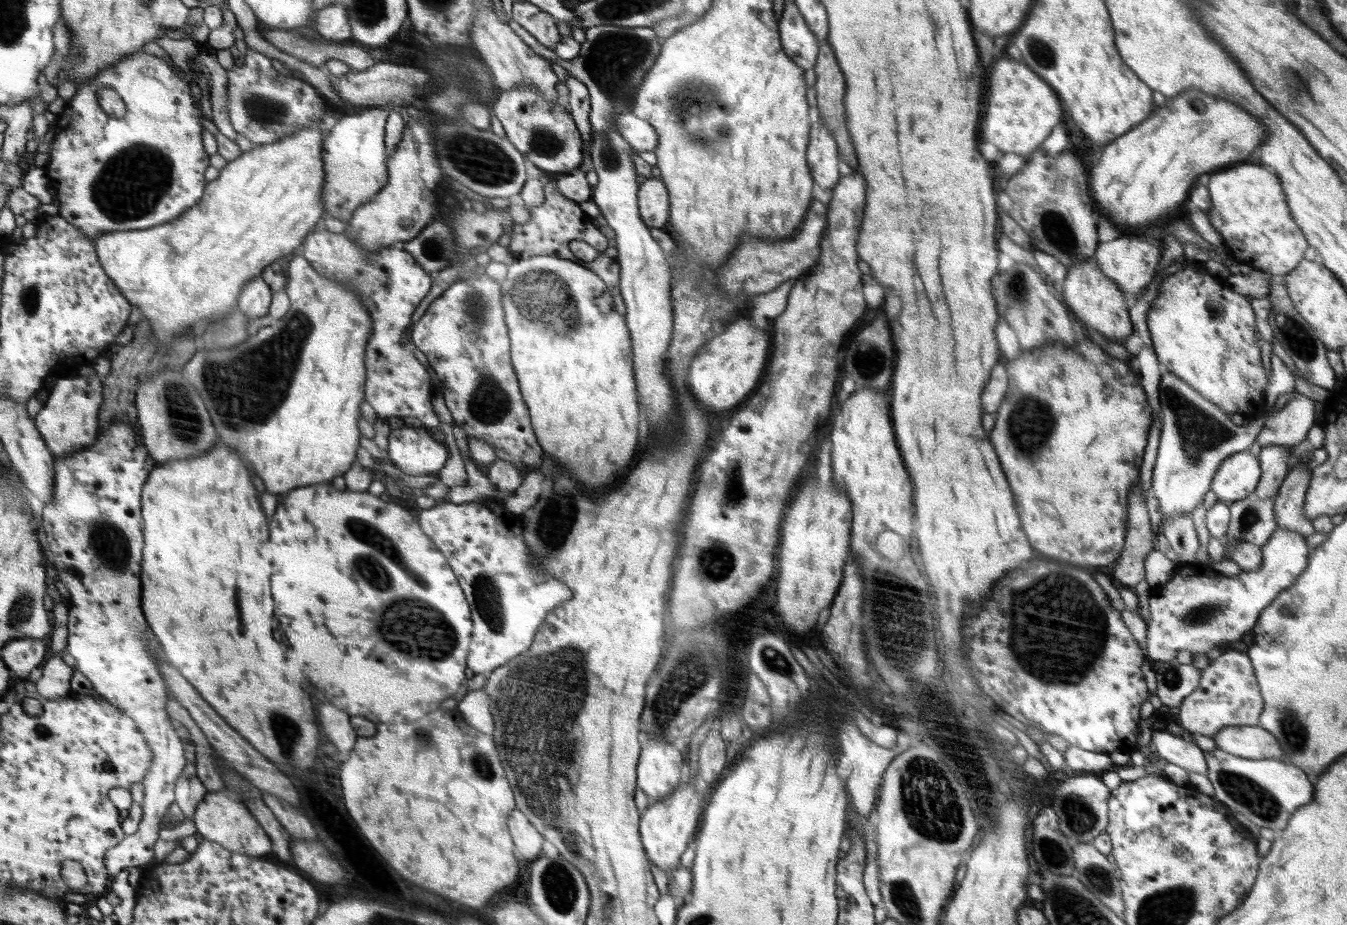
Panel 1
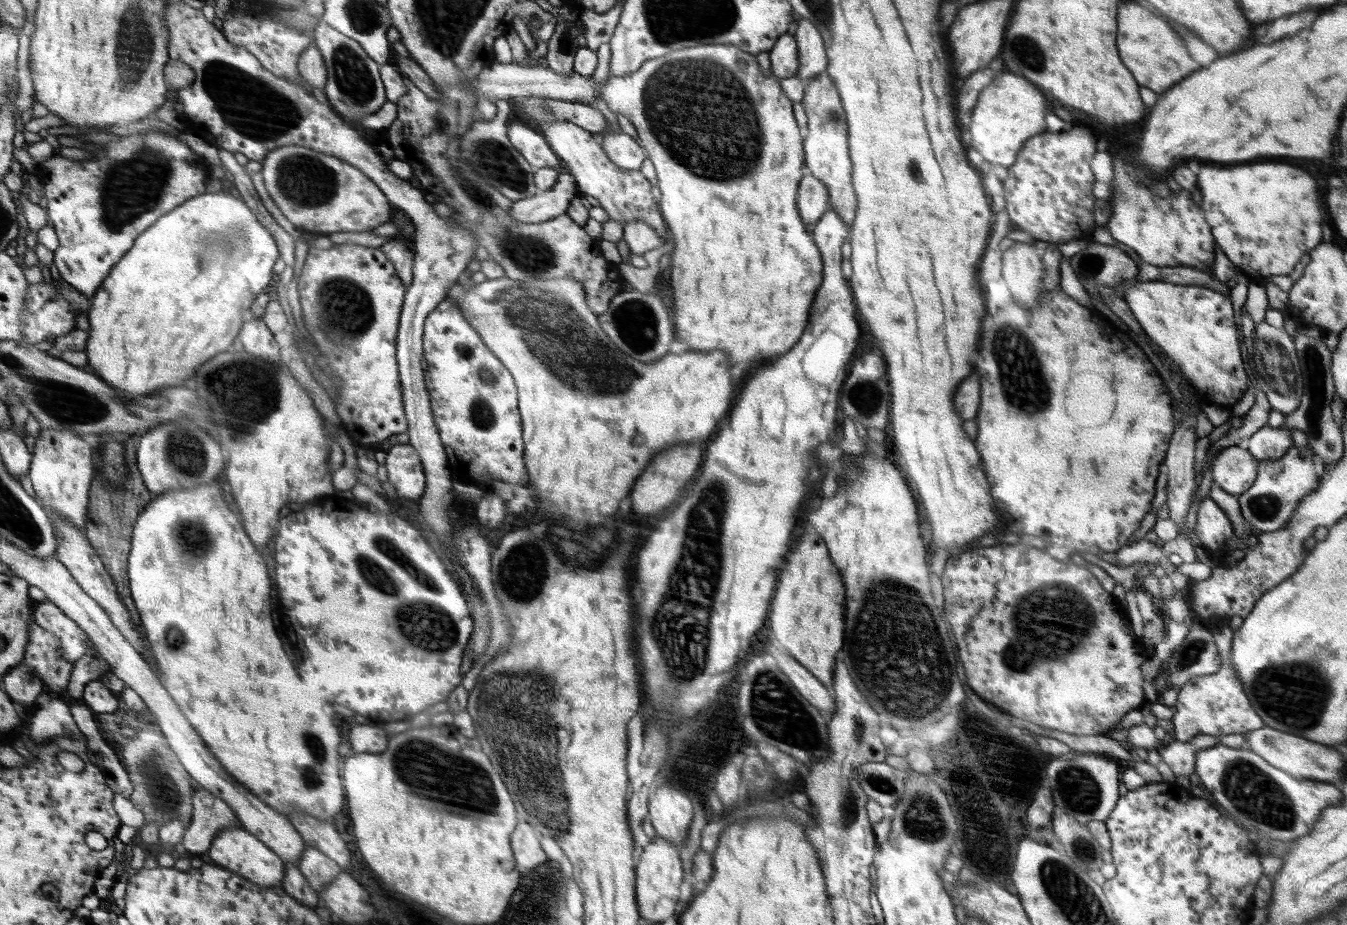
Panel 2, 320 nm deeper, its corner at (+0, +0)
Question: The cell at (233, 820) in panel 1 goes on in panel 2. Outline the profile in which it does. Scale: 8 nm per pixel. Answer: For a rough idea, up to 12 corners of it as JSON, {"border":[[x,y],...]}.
{"border":[[241,827],[219,833],[204,859],[258,887],[281,887],[277,852]]}

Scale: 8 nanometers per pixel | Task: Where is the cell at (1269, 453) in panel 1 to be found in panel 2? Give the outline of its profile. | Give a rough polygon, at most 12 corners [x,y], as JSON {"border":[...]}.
{"border":[[1266,424],[1243,443],[1259,462],[1284,456],[1294,428]]}

